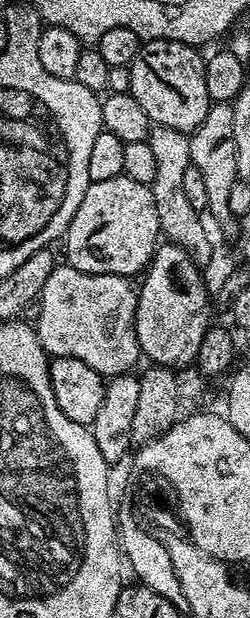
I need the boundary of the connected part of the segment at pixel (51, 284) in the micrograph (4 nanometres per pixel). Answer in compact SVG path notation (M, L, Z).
M68 263L54 267L51 275L47 275L47 283L43 283L43 291L39 298L41 310L37 313L37 321L35 320L37 337L50 358L74 357L87 363L87 367L91 367L106 379L130 372L134 368L132 365L143 357L135 331L138 290L133 284L128 277L84 273L72 269Z

